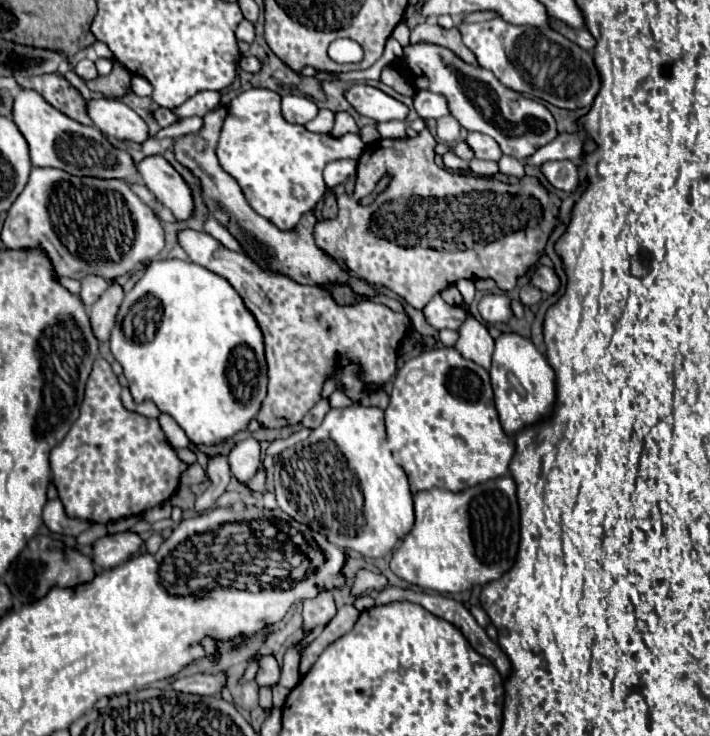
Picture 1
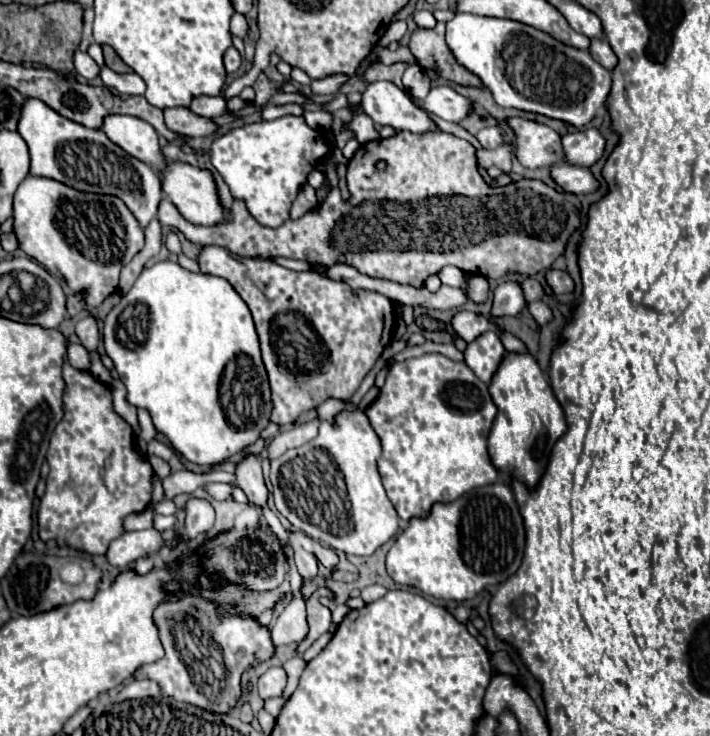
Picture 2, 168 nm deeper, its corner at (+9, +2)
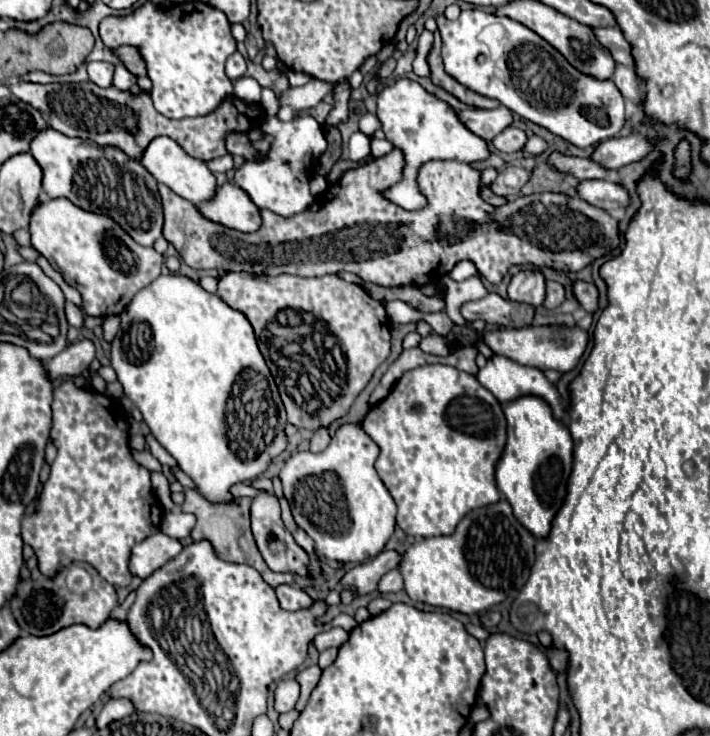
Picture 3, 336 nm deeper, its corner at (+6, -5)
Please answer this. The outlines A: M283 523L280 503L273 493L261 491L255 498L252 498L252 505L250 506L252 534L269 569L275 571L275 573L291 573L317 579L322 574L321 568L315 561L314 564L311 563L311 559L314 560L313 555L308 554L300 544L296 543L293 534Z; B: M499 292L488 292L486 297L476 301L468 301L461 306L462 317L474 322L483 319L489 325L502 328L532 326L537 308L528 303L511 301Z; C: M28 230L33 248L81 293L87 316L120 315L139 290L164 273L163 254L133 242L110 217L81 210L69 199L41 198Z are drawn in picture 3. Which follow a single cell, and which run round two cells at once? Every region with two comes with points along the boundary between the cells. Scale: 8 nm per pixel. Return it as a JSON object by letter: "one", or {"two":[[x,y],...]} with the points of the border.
{"A":"one","B":"one","C":"one"}

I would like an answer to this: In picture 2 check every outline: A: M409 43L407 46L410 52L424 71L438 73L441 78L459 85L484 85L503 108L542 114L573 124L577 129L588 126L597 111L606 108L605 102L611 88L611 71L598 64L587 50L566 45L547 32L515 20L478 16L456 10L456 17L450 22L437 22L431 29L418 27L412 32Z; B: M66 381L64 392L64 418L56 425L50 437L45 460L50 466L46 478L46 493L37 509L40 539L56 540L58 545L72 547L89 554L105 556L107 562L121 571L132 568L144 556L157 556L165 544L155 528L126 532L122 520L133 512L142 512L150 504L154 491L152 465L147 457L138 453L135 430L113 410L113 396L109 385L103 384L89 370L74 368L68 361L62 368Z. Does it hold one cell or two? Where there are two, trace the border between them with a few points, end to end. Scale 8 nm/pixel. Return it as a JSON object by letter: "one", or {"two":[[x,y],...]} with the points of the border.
{"A":{"two":[[445,23],[445,42],[453,56],[483,84]]},"B":{"two":[[124,532],[107,546],[103,555]]}}

